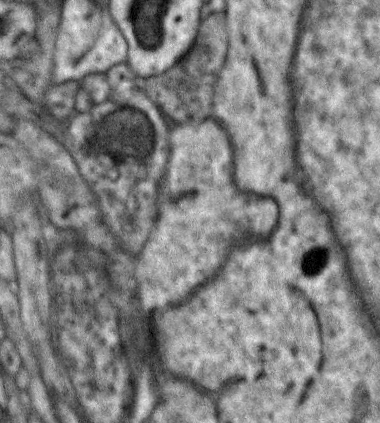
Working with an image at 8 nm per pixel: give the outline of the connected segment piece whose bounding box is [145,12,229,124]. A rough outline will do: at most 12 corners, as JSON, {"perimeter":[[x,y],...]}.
{"perimeter":[[225,12],[203,18],[190,50],[146,78],[169,120],[212,109],[229,47]]}

